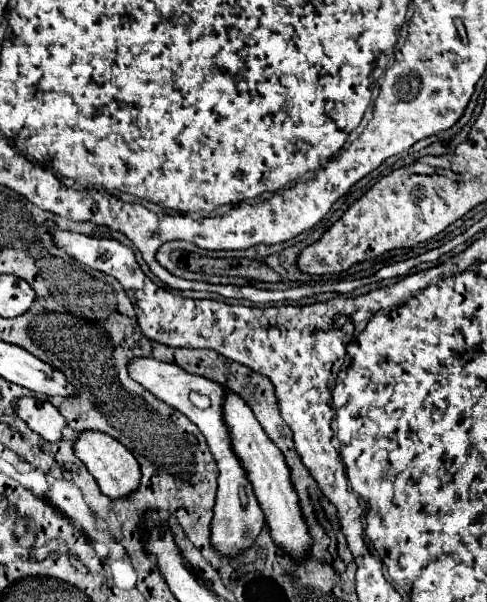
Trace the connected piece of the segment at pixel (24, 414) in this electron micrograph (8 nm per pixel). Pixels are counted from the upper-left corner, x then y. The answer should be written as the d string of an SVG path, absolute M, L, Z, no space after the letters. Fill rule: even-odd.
M22 397L16 401L16 413L42 439L50 443L62 441L62 431L68 427L68 421L50 401L42 401L38 397Z

